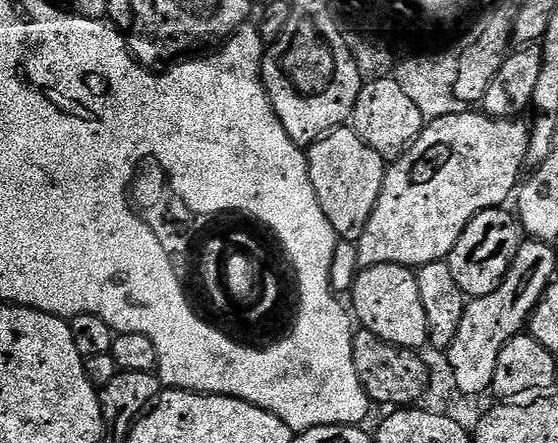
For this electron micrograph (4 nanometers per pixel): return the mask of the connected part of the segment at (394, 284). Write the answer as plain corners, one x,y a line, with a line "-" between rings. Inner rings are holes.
394,263
375,265
358,272
357,280
353,283
353,307
351,303
356,322
364,330
375,333
375,337
396,347
424,348
429,341
427,313
423,313
416,274
410,268

